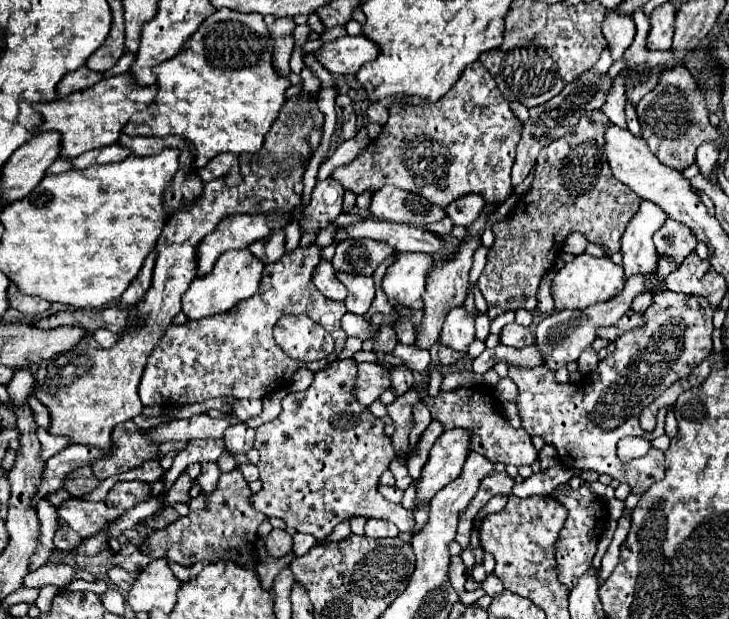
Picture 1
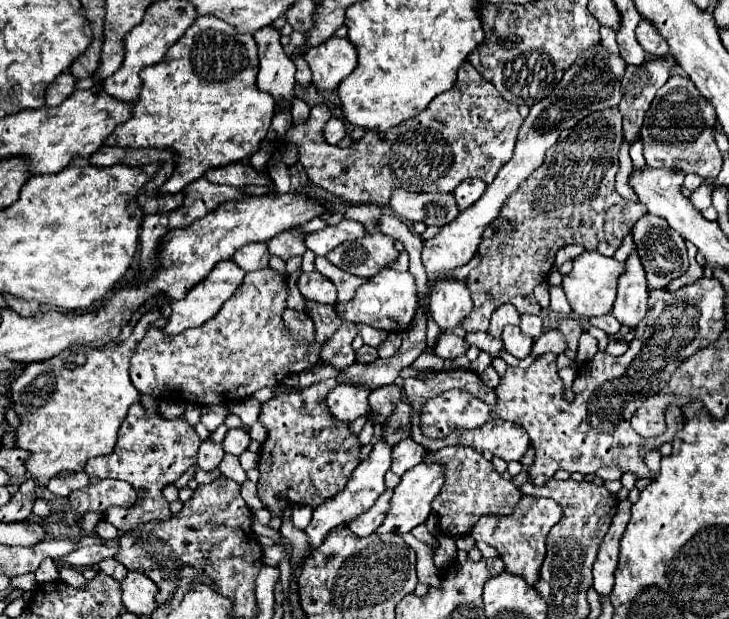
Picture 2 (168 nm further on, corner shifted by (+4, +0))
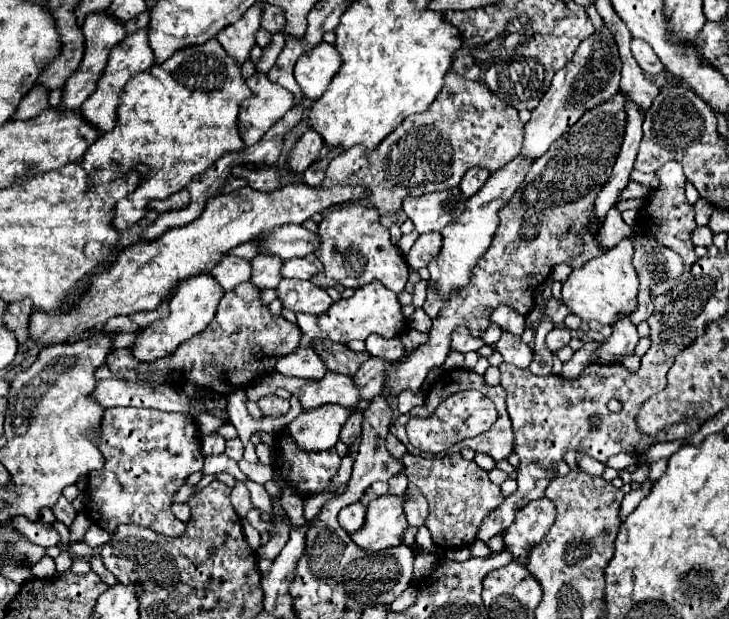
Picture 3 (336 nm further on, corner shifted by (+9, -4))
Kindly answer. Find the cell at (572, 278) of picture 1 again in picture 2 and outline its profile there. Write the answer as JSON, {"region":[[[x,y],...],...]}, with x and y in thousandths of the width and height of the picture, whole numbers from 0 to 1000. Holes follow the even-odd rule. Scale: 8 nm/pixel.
{"region":[[[800,405],[794,415],[789,415],[786,438],[783,444],[772,447],[772,460],[770,460],[786,506],[808,515],[838,506],[846,477],[846,454],[852,441],[857,441],[857,425],[849,425],[841,415],[827,415],[824,409],[813,409],[813,405]]]}

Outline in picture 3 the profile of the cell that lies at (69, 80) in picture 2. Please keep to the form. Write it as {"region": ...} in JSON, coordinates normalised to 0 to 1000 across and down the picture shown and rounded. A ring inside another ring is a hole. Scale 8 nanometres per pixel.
{"region":[[[49,137],[38,150],[38,157],[33,157],[33,163],[27,166],[27,183],[22,183],[19,192],[52,189],[60,176],[66,176],[66,153],[69,153],[69,144],[63,144],[60,137]]]}

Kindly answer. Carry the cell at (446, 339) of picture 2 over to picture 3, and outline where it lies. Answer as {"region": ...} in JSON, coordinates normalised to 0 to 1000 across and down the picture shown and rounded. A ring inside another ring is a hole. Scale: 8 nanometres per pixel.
{"region":[[[634,528],[626,532],[626,538],[620,538],[620,554],[617,564],[628,567],[628,570],[642,570],[642,567],[656,567],[664,554],[656,544],[647,544],[642,535],[636,535]]]}

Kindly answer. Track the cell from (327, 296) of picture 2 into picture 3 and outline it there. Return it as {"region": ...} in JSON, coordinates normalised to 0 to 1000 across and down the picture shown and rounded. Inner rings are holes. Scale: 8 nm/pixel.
{"region":[[[387,451],[381,460],[381,480],[387,483],[387,493],[401,499],[403,506],[428,506],[428,509],[442,509],[453,493],[455,480],[433,464],[428,454],[414,454],[414,451]]]}

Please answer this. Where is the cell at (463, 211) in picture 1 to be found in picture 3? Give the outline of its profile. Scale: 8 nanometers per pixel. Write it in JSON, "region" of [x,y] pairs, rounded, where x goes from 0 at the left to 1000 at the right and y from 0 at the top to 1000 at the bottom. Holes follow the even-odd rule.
{"region":[[[645,273],[631,296],[631,309],[634,309],[636,321],[645,321],[669,292],[669,286],[672,286],[672,279],[667,273]]]}

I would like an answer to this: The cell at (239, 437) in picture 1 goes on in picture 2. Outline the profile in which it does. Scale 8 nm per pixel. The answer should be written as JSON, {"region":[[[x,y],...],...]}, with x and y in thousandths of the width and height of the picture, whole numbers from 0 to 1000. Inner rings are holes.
{"region":[[[314,693],[314,700],[309,703],[309,712],[306,712],[306,725],[309,732],[317,732],[317,735],[331,735],[342,719],[342,703],[331,693]]]}

